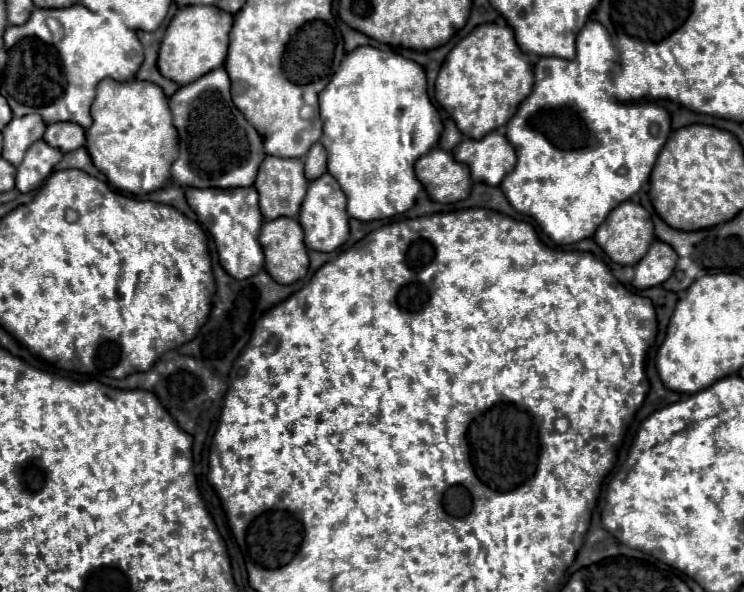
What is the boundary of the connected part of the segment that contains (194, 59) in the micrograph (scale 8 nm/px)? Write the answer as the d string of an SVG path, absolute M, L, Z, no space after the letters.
M183 6L173 16L165 30L165 38L159 48L159 72L177 82L179 86L187 86L201 78L203 74L221 68L227 58L229 46L229 30L233 26L233 16L229 12L219 10L217 6Z

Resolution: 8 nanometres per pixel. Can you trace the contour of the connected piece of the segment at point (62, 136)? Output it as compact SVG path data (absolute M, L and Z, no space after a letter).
M55 122L55 124L47 126L43 140L49 146L63 150L63 154L65 154L65 152L77 150L85 144L85 130L73 122Z

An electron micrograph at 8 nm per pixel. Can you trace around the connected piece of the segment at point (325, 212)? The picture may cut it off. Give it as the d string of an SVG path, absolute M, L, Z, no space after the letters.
M323 174L317 180L309 182L307 196L301 204L301 214L299 214L299 224L305 232L305 244L311 250L317 252L333 252L335 248L340 248L349 238L349 216L345 212L345 194L339 186L339 182L331 174Z

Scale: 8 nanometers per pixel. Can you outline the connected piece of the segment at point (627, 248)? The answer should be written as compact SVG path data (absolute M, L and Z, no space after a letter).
M627 200L627 202L619 204L619 206L615 206L615 210L611 210L611 214L605 218L603 226L599 226L599 230L595 232L593 240L603 248L603 252L615 264L635 266L635 262L639 262L639 258L643 258L643 254L647 254L651 242L655 240L651 216L641 204Z

